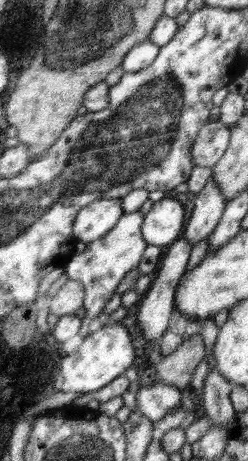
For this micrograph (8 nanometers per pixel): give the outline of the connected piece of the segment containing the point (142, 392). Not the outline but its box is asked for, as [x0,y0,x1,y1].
[136,382,182,423]

